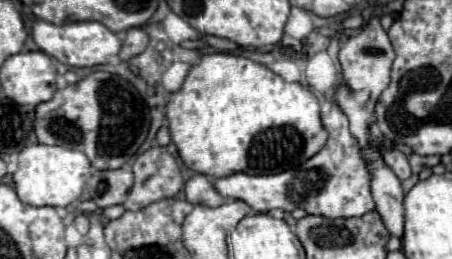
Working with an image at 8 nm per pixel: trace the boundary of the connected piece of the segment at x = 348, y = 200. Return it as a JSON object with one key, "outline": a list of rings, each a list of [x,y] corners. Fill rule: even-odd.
{"outline":[[[337,106],[331,108],[327,116],[323,116],[323,126],[329,134],[327,144],[305,164],[299,166],[299,172],[287,170],[279,174],[245,174],[237,172],[225,178],[217,178],[213,182],[215,190],[225,200],[243,200],[255,212],[269,212],[281,208],[285,212],[293,212],[295,208],[303,208],[307,214],[325,216],[325,218],[351,218],[363,216],[375,210],[371,190],[369,190],[369,172],[365,160],[361,158],[361,148],[357,140],[349,132],[349,122]]]}

